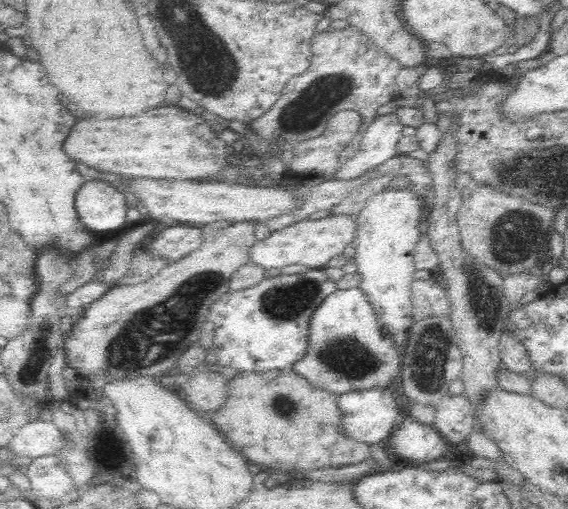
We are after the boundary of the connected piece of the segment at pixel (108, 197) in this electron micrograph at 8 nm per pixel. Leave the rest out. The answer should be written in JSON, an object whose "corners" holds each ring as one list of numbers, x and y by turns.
{"corners":[[87,180,76,193,75,200,76,212,78,213,81,223,91,232,119,233,129,227,129,223,125,218,127,215,127,205,125,204,125,196,111,183,105,180]]}

